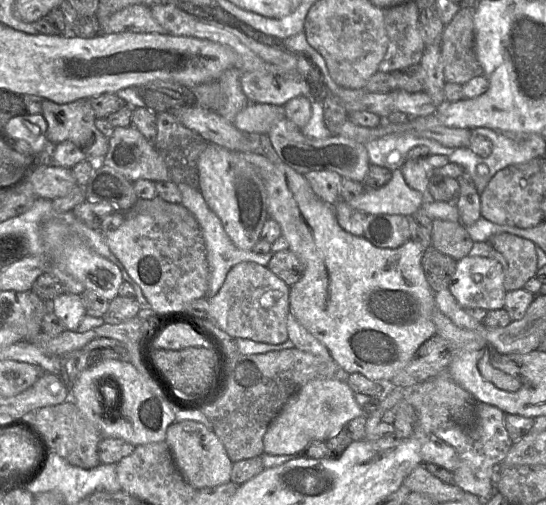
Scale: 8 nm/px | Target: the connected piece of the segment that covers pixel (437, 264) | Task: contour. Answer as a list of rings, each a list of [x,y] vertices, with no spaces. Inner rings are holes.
[[[432,245],[422,253],[421,265],[428,284],[434,292],[448,288],[457,261],[439,252]]]

